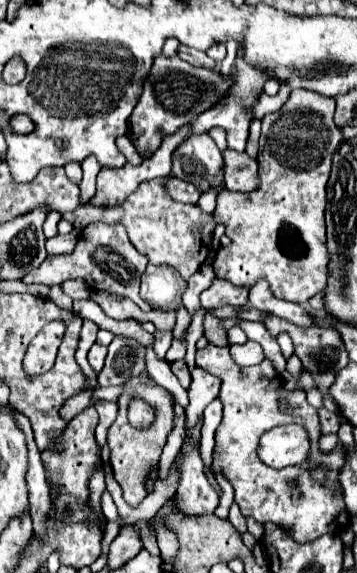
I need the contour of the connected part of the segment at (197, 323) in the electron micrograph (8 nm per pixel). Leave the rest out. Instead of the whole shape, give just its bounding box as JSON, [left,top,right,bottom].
[184,307,206,371]

